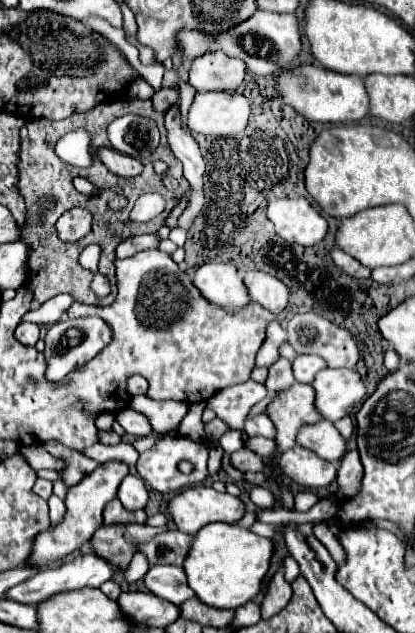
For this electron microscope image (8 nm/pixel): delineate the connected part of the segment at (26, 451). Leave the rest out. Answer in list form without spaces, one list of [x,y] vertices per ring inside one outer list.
[[[33,444],[33,446],[19,446],[17,452],[27,460],[27,464],[31,464],[33,470],[41,470],[41,468],[49,468],[49,470],[61,470],[63,462],[53,458],[41,444]]]

